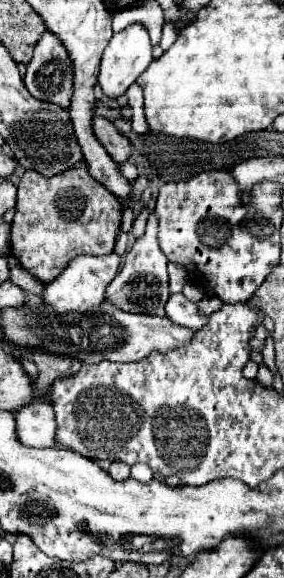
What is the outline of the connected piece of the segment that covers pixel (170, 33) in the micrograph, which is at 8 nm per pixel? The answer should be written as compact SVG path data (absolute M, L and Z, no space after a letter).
M165 22L165 26L163 26L163 36L161 36L161 48L163 50L167 50L173 42L175 42L175 38L177 38L177 28L175 28L175 22Z

